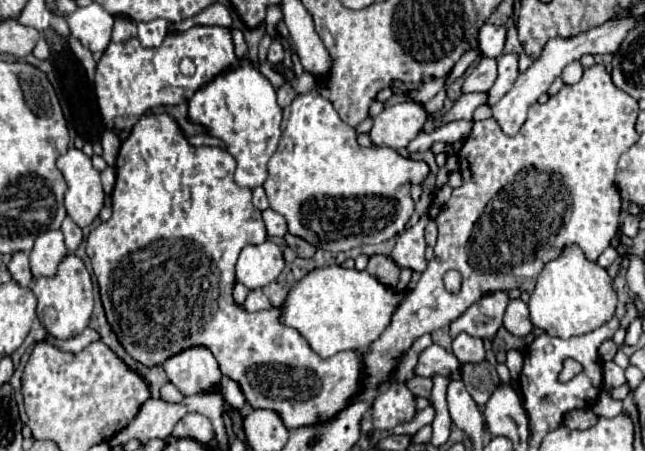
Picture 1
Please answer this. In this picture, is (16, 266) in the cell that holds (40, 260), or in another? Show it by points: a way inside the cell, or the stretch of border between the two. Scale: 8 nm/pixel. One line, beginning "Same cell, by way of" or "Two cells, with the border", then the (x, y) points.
Two cells, with the border (28, 254), (29, 261), (31, 264), (31, 273), (33, 273), (33, 277), (36, 278)

